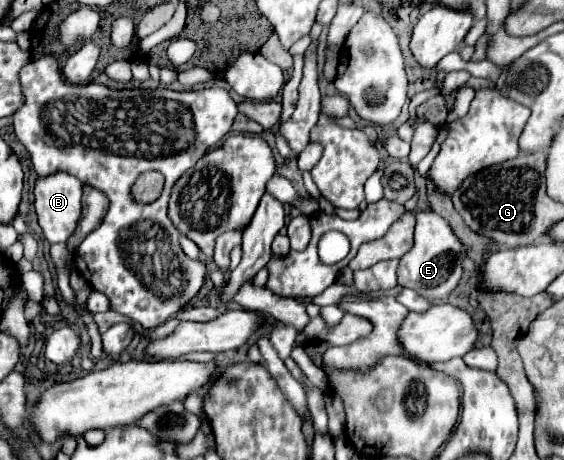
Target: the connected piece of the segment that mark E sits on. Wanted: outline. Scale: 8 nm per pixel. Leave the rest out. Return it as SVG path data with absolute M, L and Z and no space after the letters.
M416 210L414 246L400 260L398 284L416 290L430 302L446 300L462 278L462 260L464 248L460 246L460 240L454 236L448 222L444 222L444 218L438 216L434 210Z

